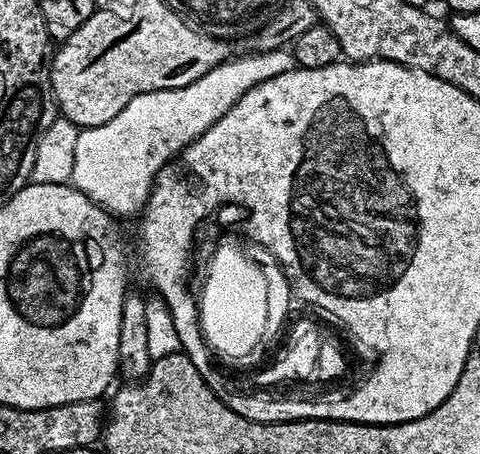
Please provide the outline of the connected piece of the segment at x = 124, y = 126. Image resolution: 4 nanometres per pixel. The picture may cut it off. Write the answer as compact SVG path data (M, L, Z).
M288 47L267 50L266 52L250 51L250 56L239 56L224 60L219 66L215 66L203 78L191 82L182 88L168 88L158 92L148 92L139 94L111 118L111 122L103 122L103 126L80 129L78 141L75 147L74 172L71 179L73 187L77 188L87 198L91 198L99 207L104 208L114 217L121 216L136 217L144 209L145 203L149 200L149 193L157 175L163 170L163 166L168 164L174 156L180 154L185 147L193 140L198 140L206 130L247 90L259 86L259 82L267 82L267 78L275 78L275 74L287 74L292 68L297 67L292 51Z

